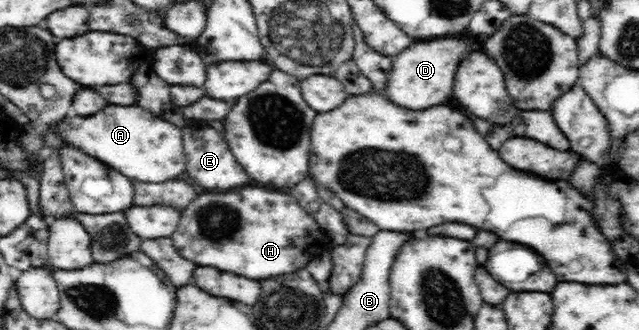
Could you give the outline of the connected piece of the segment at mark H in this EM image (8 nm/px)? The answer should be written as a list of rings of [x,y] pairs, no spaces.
[[[241,188],[239,192],[195,197],[185,208],[173,240],[175,248],[185,248],[191,240],[191,246],[185,248],[185,258],[197,266],[223,268],[251,280],[263,280],[304,268],[315,256],[330,249],[330,237],[315,222],[289,194]]]

